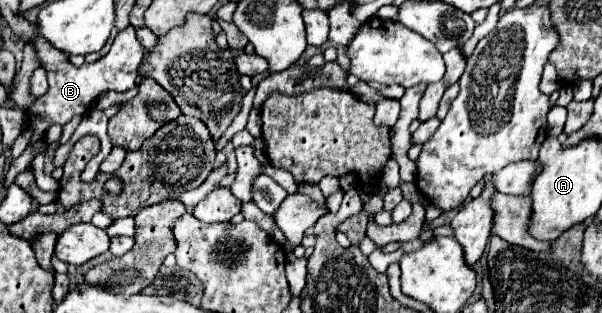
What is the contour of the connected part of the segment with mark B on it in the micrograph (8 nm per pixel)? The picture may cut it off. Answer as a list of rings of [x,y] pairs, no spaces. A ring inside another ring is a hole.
[[[129,25],[126,29],[121,31],[116,38],[110,51],[98,59],[96,63],[92,65],[82,65],[78,69],[72,71],[72,63],[68,58],[65,58],[60,51],[54,47],[50,47],[50,43],[45,41],[44,38],[38,37],[34,43],[34,51],[36,51],[36,57],[40,61],[40,67],[46,71],[46,77],[48,77],[48,83],[50,83],[50,89],[46,95],[42,95],[40,99],[34,101],[34,105],[30,105],[30,109],[26,111],[26,117],[28,117],[28,125],[26,129],[32,129],[32,139],[30,139],[30,145],[34,147],[34,155],[38,153],[44,153],[46,151],[46,143],[44,143],[44,135],[46,135],[46,129],[54,123],[58,125],[64,125],[68,123],[76,113],[84,113],[90,103],[104,91],[118,91],[118,93],[124,93],[132,87],[136,87],[136,77],[138,77],[138,67],[142,63],[142,57],[144,57],[144,47],[140,45],[135,33],[135,28]]]

